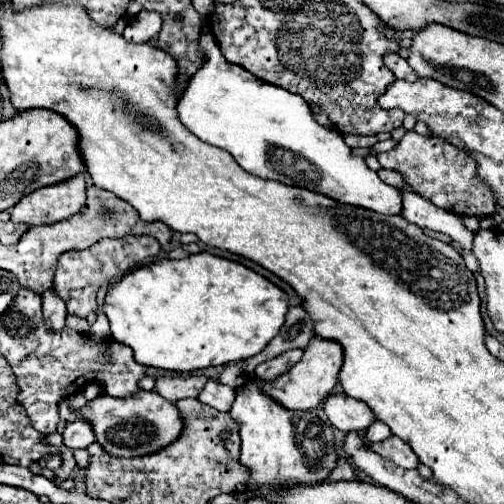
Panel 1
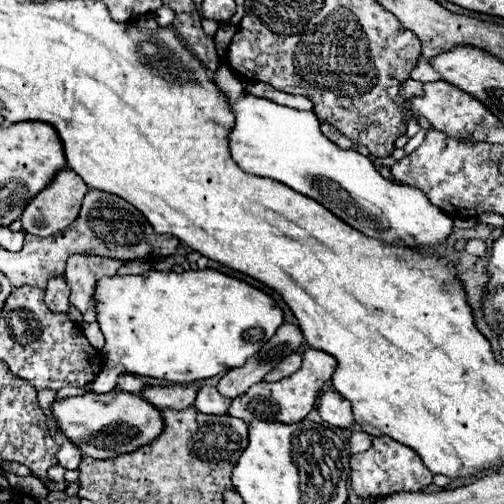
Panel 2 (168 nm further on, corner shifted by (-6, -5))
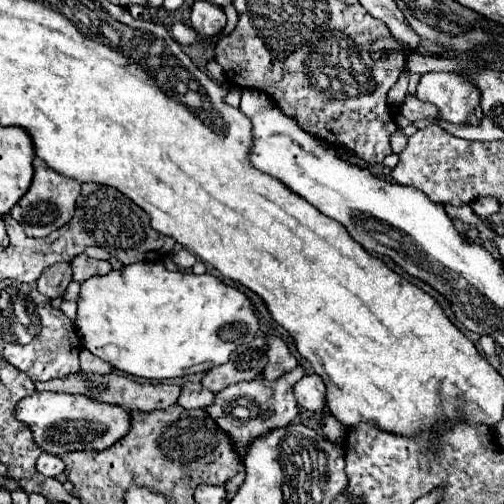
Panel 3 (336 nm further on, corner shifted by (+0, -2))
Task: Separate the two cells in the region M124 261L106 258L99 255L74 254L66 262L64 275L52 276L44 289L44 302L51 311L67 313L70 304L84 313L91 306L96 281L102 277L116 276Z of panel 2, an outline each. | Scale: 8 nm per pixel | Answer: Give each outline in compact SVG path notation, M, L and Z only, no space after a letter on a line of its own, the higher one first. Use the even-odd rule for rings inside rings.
M74 254L66 262L64 279L70 288L70 304L84 313L91 306L96 281L116 276L124 261L99 255Z
M64 275L52 276L44 289L44 302L51 311L67 313L70 305L70 288Z

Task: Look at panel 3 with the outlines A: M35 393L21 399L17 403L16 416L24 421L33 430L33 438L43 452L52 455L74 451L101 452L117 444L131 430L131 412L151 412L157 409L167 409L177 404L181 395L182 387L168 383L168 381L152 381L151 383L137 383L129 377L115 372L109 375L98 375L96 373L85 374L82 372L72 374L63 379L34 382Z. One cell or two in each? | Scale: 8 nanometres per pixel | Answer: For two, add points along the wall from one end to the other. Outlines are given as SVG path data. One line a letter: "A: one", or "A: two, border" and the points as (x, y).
A: two, border (36, 392), (82, 393), (105, 402), (120, 404), (130, 410)

